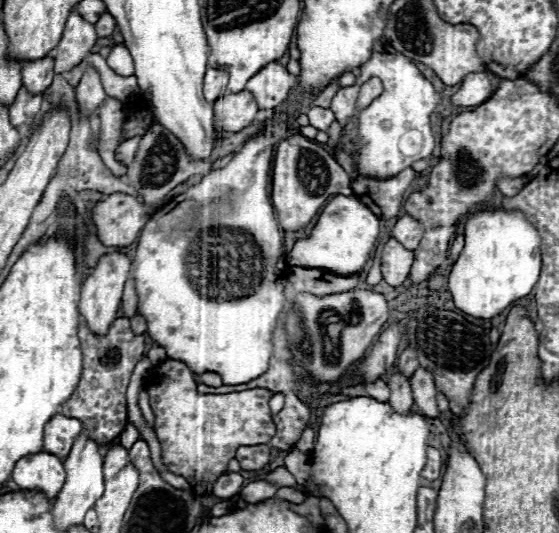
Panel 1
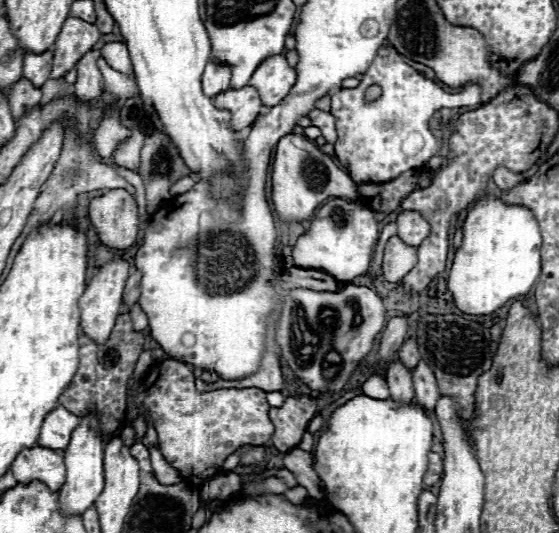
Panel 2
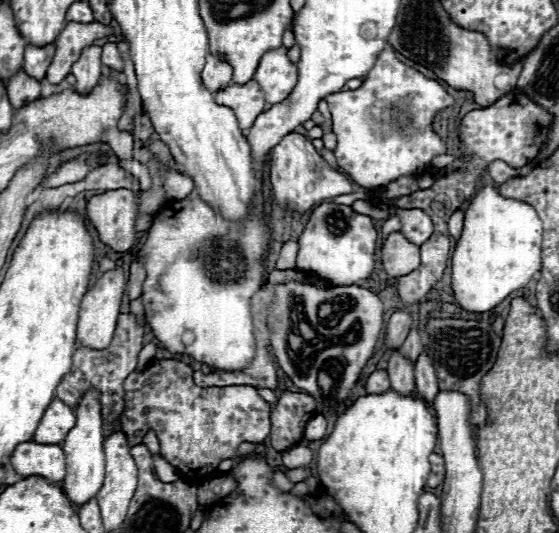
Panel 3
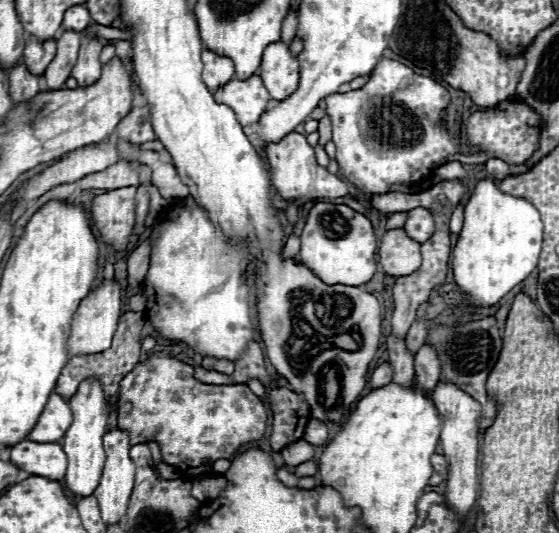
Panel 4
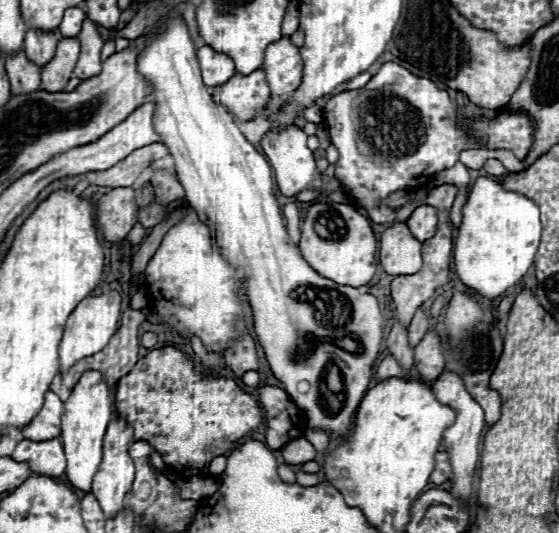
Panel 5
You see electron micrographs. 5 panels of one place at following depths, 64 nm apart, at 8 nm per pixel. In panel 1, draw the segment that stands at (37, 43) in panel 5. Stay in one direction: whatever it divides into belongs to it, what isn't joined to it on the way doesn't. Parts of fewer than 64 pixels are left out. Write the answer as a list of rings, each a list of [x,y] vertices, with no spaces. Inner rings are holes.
[[[44,56],[40,60],[26,60],[22,68],[22,82],[32,94],[44,92],[54,78],[54,60],[50,56]]]

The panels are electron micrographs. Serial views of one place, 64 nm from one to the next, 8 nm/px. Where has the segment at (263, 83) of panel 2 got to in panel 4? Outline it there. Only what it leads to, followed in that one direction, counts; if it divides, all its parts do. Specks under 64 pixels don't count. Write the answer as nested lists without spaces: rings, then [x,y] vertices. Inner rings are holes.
[[[276,42],[264,50],[258,74],[264,80],[272,100],[284,100],[298,88],[300,66],[298,58],[290,52],[288,44]]]

